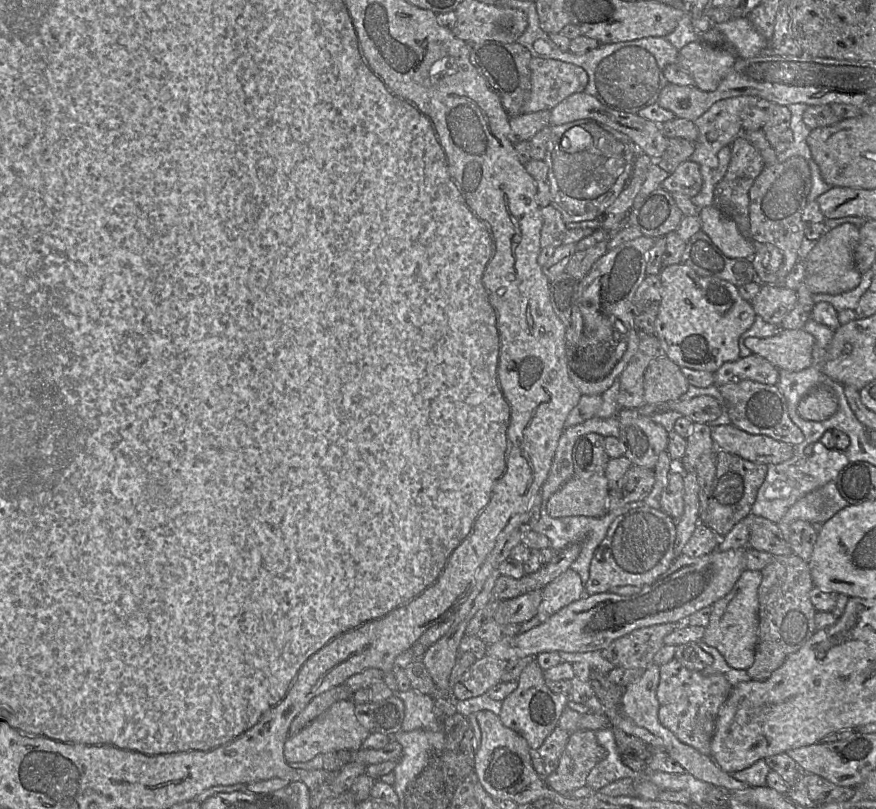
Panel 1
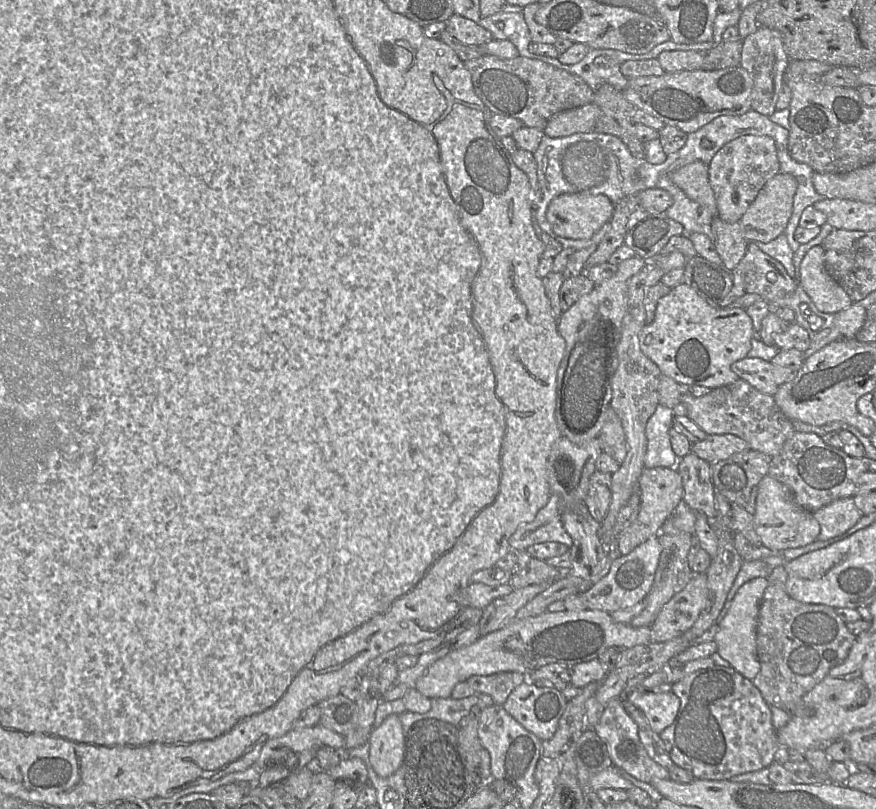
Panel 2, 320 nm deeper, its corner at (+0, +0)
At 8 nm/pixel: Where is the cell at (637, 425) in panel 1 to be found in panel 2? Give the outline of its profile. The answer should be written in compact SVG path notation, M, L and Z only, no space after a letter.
M644 467L638 481L641 506L637 518L616 538L616 550L626 555L652 536L659 536L660 527L683 503L682 478L676 469L666 467Z

